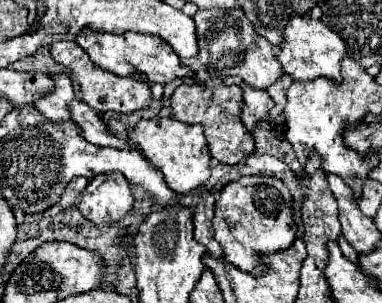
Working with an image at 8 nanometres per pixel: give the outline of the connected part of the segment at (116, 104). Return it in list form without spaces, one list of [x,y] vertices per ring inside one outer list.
[[[59,40],[51,44],[51,56],[57,64],[61,64],[63,68],[67,68],[73,76],[73,80],[79,82],[81,86],[81,94],[83,94],[83,102],[89,104],[93,110],[97,112],[119,112],[119,114],[131,114],[135,110],[141,108],[149,108],[153,102],[151,96],[151,88],[145,76],[141,74],[133,74],[133,76],[117,76],[111,74],[107,70],[101,70],[99,66],[95,66],[91,62],[91,58],[87,56],[85,50],[81,50],[81,46],[77,46],[75,42],[69,40]]]

